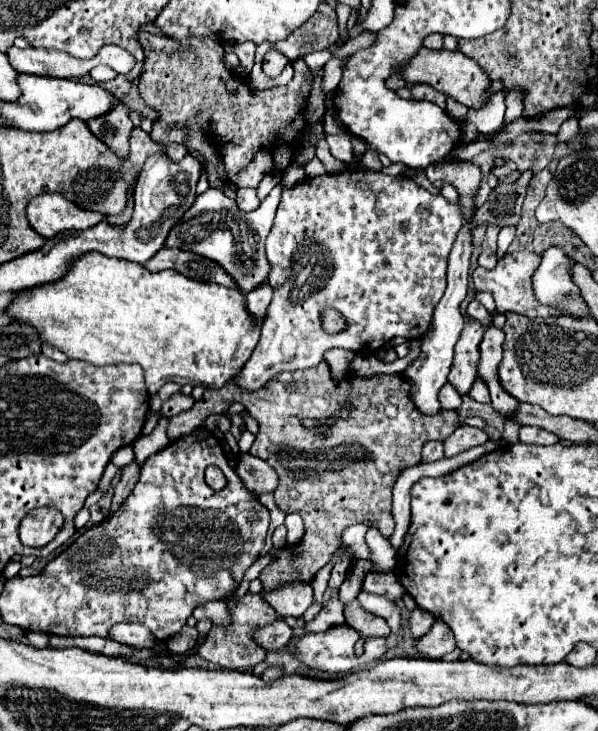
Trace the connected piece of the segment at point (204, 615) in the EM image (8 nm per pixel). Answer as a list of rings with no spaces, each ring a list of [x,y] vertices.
[[[209,601],[201,607],[197,607],[197,611],[193,611],[193,617],[197,621],[201,619],[209,619],[213,623],[213,627],[231,627],[233,625],[233,619],[231,619],[231,611],[227,607],[225,601]]]

